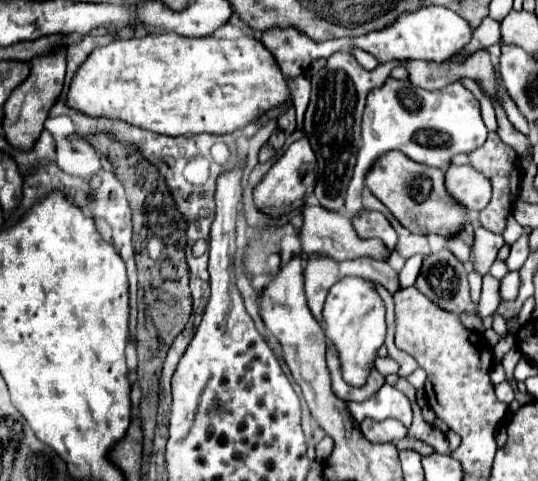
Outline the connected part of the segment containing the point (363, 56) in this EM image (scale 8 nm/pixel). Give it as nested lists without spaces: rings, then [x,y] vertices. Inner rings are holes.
[[[351,49],[351,53],[355,55],[355,59],[369,71],[369,69],[375,69],[377,65],[379,65],[379,61],[377,59],[373,59],[371,55],[367,55],[365,51],[359,51],[359,49]]]

